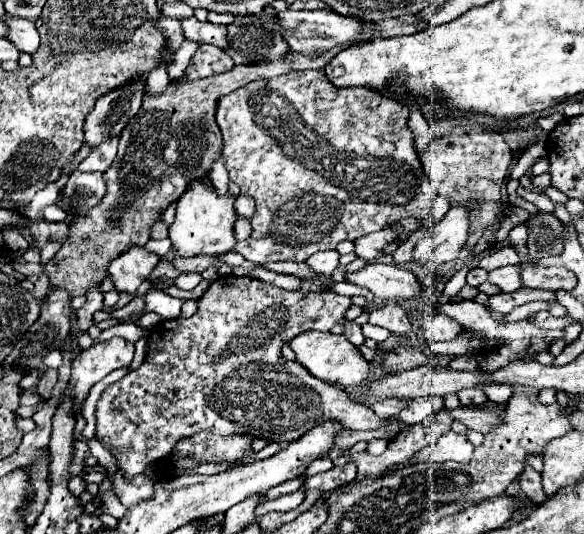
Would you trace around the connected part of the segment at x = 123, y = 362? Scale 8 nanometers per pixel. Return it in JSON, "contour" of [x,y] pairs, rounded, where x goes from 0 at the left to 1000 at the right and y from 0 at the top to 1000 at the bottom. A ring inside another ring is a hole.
{"contour":[[[211,631],[187,639],[166,639],[152,654],[142,654],[125,672],[118,717],[128,725],[128,773],[139,770],[152,728],[180,702],[204,687],[221,687],[231,665],[231,646]]]}

